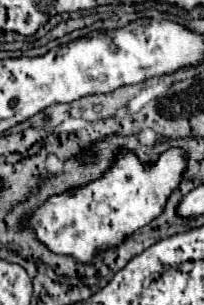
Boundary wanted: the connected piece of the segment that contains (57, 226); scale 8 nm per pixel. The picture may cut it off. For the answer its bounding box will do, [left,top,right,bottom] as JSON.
[27,149,185,263]

